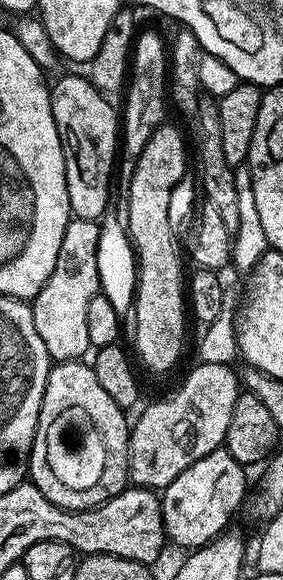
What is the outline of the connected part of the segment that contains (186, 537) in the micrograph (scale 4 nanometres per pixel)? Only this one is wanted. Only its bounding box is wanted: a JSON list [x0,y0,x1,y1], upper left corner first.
[160,448,245,548]

